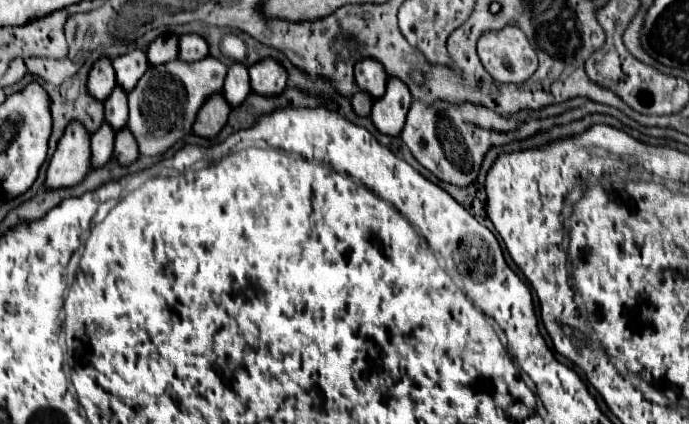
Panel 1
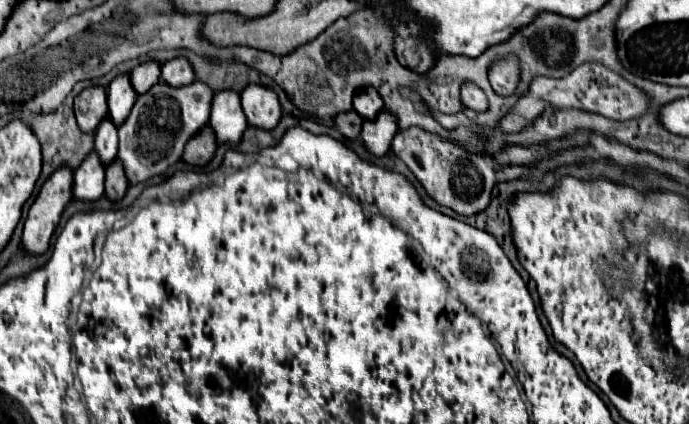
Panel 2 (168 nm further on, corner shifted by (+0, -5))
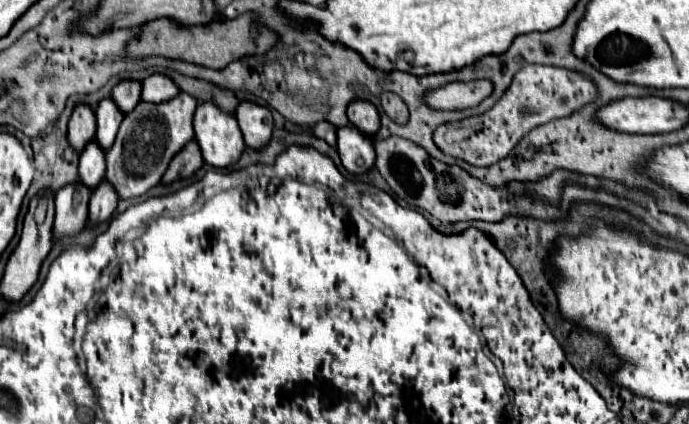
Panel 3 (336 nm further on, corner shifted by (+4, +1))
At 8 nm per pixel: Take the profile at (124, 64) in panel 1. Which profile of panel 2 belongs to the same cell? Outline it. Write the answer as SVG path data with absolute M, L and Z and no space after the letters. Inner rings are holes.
M125 72L115 76L115 80L109 84L107 90L107 104L109 104L109 116L117 126L121 124L121 120L125 120L125 116L129 116L135 98L137 94L133 90L129 74Z

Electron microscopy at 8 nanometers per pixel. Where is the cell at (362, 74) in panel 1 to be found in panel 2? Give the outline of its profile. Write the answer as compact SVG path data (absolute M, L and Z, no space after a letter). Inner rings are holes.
M371 86L359 88L357 94L355 94L355 98L353 98L353 108L361 116L365 116L365 118L371 120L371 118L375 118L383 110L383 98Z

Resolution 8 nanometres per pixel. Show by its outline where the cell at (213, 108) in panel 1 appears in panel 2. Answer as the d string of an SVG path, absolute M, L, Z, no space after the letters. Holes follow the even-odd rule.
M207 124L203 126L191 140L189 144L185 146L185 152L183 152L183 160L193 164L193 166L205 166L213 154L215 154L215 148L217 148L217 138L215 138L215 132L213 128Z

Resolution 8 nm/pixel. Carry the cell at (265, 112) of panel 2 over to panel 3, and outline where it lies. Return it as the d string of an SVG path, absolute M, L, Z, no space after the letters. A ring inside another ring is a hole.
M243 102L243 106L237 108L237 122L247 148L263 150L269 144L273 132L273 118L269 108Z

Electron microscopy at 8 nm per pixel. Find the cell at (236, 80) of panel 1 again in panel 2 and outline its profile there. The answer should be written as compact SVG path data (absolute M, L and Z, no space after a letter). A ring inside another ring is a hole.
M221 90L213 96L209 124L217 134L217 142L237 142L245 130L247 118L241 108L241 98L233 90Z

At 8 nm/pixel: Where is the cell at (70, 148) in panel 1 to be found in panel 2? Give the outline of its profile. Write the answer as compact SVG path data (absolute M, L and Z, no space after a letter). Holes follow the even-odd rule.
M57 168L43 184L39 196L29 208L23 228L23 248L31 254L41 254L49 248L51 234L59 224L65 204L73 198L73 170Z

